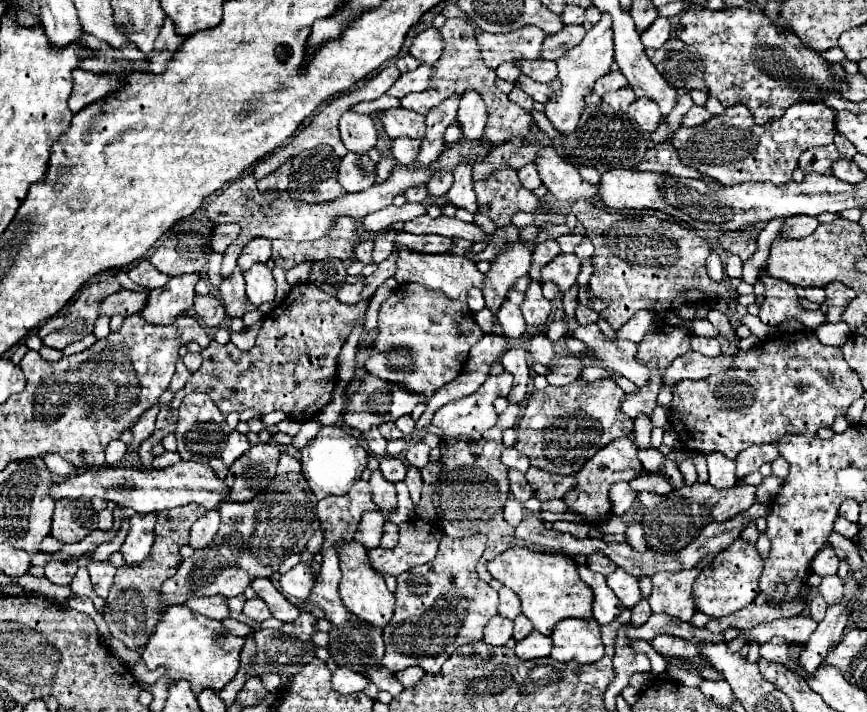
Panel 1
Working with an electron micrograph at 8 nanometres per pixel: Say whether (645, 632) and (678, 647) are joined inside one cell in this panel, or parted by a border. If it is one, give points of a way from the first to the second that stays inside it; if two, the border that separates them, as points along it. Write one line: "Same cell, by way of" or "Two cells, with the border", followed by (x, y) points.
Two cells, with the border (650, 643), (656, 636), (659, 636), (660, 634), (673, 634), (679, 636), (680, 638), (688, 639), (690, 642), (696, 643)

